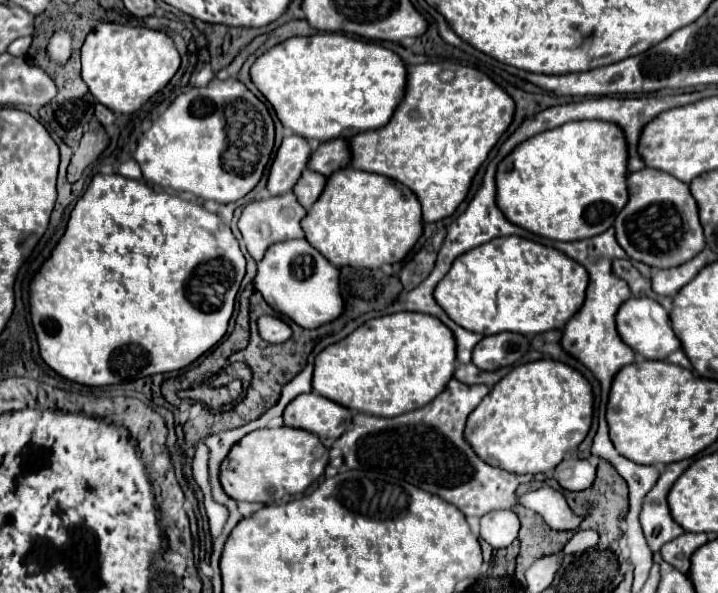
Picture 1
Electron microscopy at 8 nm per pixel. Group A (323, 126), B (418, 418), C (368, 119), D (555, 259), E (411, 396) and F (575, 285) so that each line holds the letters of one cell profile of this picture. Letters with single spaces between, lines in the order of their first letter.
A C
B
D F
E

